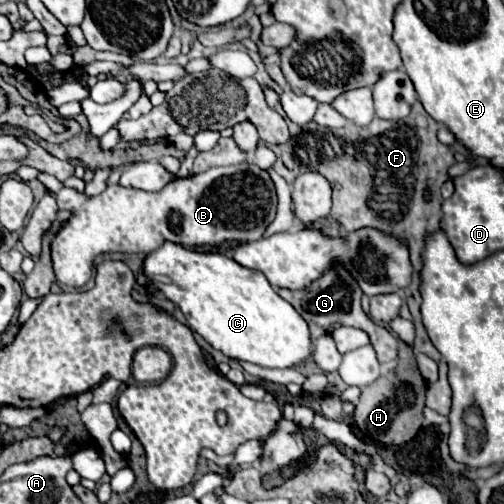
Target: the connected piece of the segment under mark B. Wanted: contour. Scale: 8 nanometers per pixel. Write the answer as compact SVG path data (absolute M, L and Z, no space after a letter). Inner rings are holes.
M244 162L238 166L222 166L222 168L210 168L202 174L194 174L188 178L176 178L168 182L158 192L144 192L136 188L122 188L122 186L108 186L98 196L86 196L84 192L78 192L74 188L62 188L58 194L58 208L64 208L70 212L70 218L62 224L56 238L52 240L52 264L54 274L58 282L80 288L80 284L86 284L92 276L94 258L102 252L142 252L148 254L156 248L160 248L166 240L182 244L186 248L190 246L216 246L226 240L238 240L238 242L250 242L260 240L268 224L276 216L276 190L274 182L268 176L266 170Z

